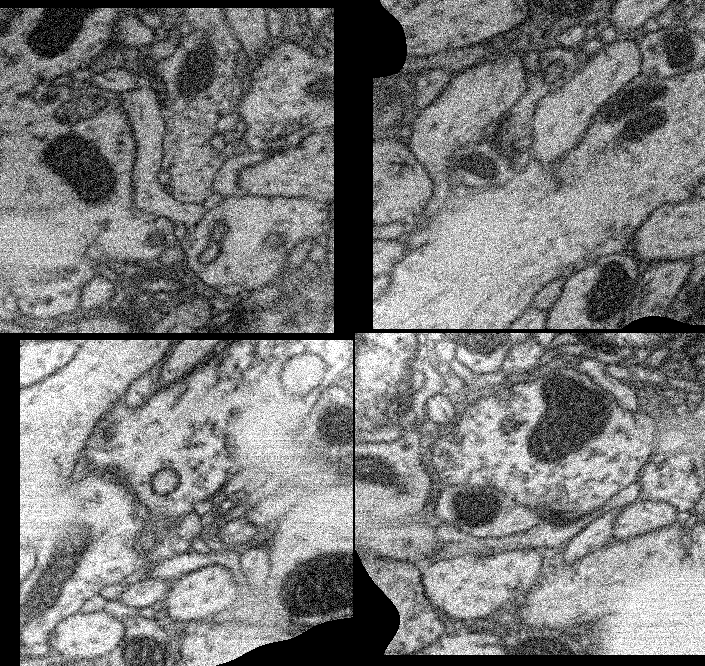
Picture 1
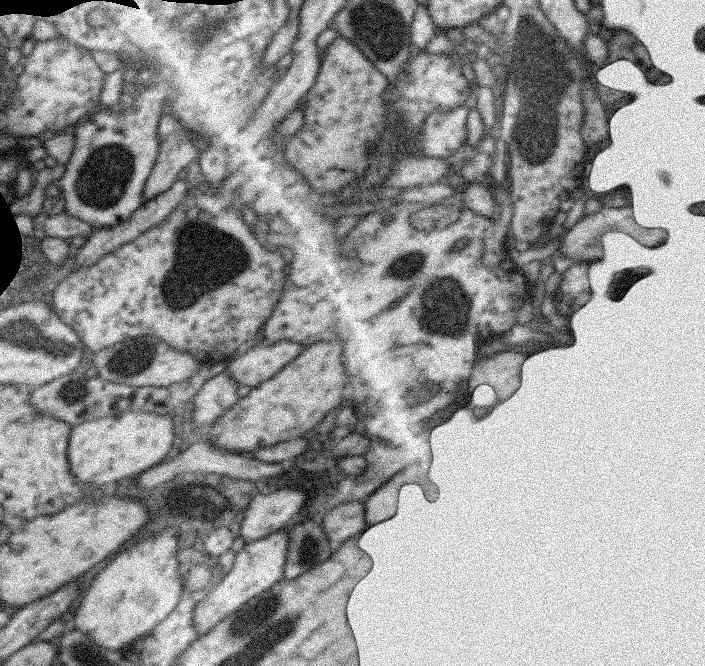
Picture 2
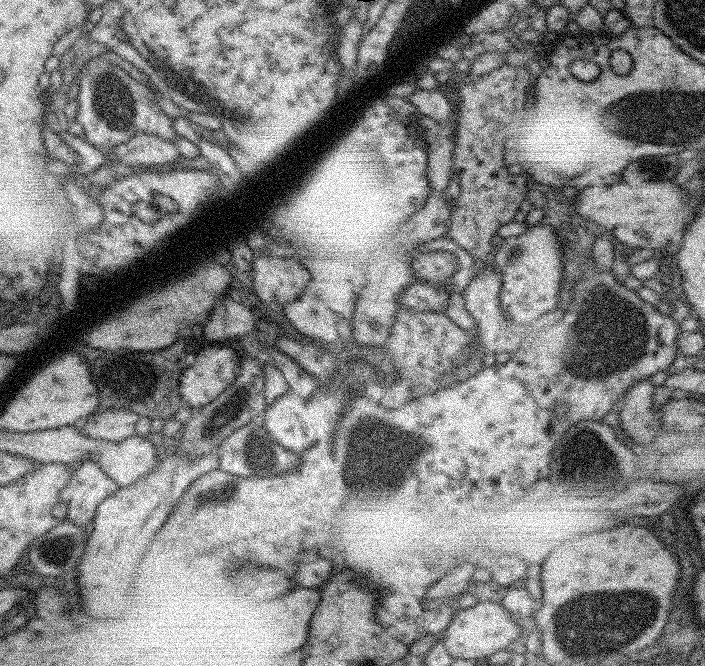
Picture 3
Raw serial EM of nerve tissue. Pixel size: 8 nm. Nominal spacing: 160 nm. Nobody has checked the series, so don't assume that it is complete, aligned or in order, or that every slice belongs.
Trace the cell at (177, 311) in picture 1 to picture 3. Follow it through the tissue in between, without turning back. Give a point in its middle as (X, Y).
(481, 299)

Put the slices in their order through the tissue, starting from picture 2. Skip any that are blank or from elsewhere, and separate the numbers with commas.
2, 1, 3

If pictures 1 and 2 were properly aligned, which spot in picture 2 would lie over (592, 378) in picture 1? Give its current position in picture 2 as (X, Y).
(222, 221)

